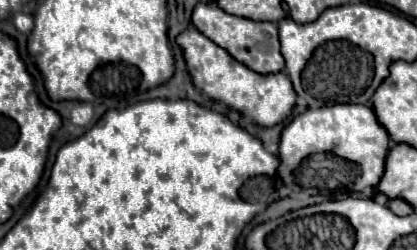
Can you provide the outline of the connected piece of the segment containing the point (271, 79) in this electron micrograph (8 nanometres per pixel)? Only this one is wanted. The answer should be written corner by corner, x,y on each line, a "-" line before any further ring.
189,26
185,32
177,36
177,44
183,50
183,58
191,74
193,86
203,94
207,94
211,100
219,100
229,108
235,108
237,112
249,116
259,126
275,126
291,114
297,94
283,72
261,76
249,70
247,66
233,60
223,48
219,48
201,32
197,32
193,26

